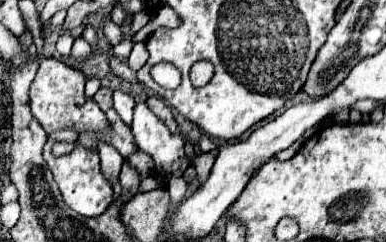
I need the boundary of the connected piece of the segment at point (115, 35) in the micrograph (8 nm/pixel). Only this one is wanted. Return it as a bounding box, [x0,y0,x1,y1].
[103,19,124,46]

